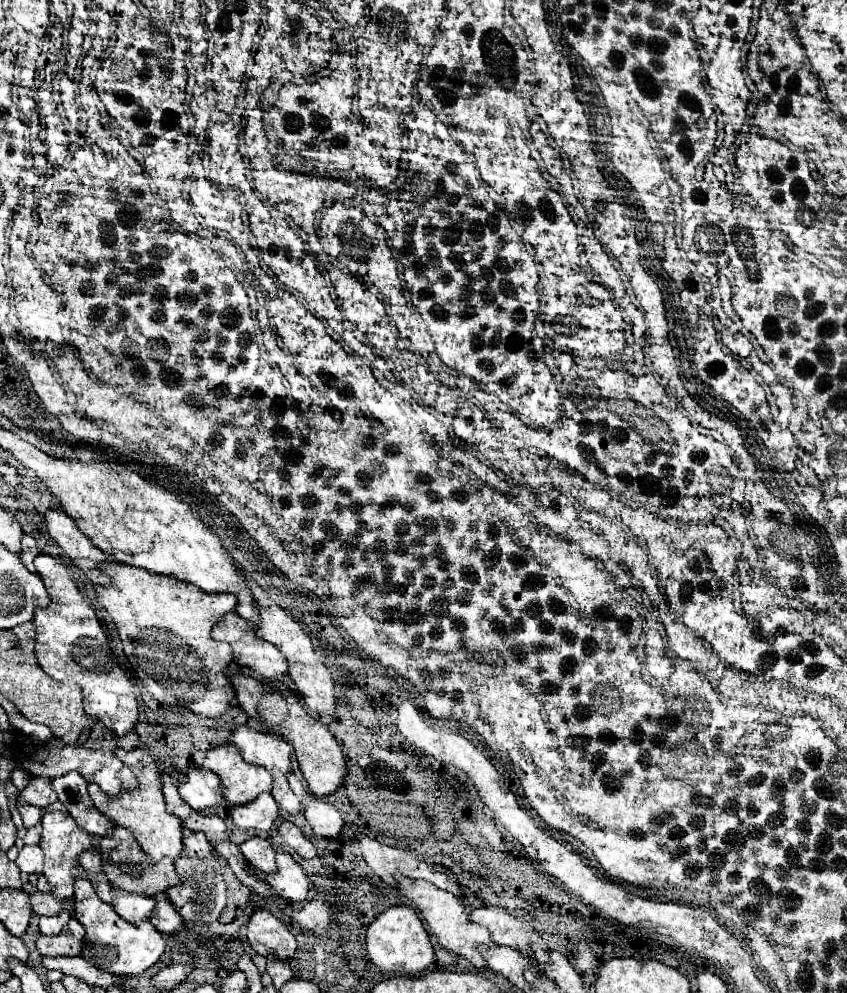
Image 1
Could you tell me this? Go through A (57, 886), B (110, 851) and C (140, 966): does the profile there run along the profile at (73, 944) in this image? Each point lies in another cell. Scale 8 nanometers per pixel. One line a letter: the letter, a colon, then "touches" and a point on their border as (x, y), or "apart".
A: apart
B: apart
C: touches (84, 932)

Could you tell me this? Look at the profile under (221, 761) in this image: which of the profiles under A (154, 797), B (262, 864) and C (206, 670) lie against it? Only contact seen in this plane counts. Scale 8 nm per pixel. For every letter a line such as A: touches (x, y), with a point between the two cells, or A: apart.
A: apart
B: apart
C: apart

